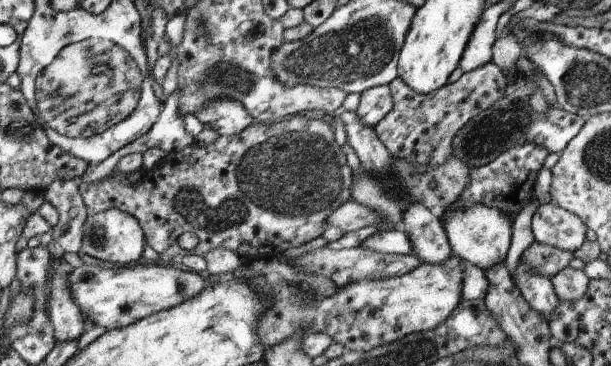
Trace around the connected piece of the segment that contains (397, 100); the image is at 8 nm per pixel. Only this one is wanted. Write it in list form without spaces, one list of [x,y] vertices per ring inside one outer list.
[[[492,60],[484,66],[466,71],[452,84],[445,84],[431,93],[417,93],[400,77],[388,86],[393,98],[392,110],[374,128],[380,142],[393,157],[401,158],[413,165],[439,167],[454,152],[456,133],[478,113],[490,108],[502,99],[508,77]]]

